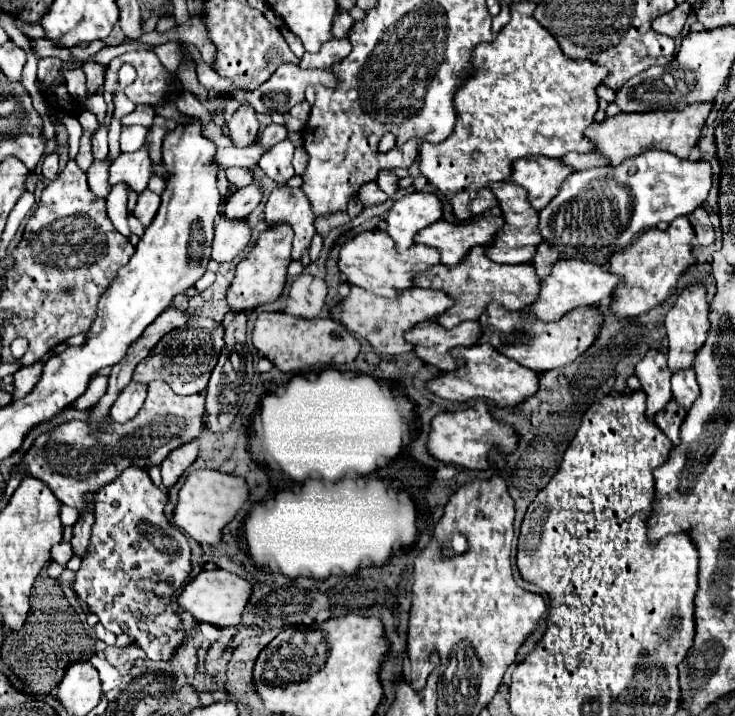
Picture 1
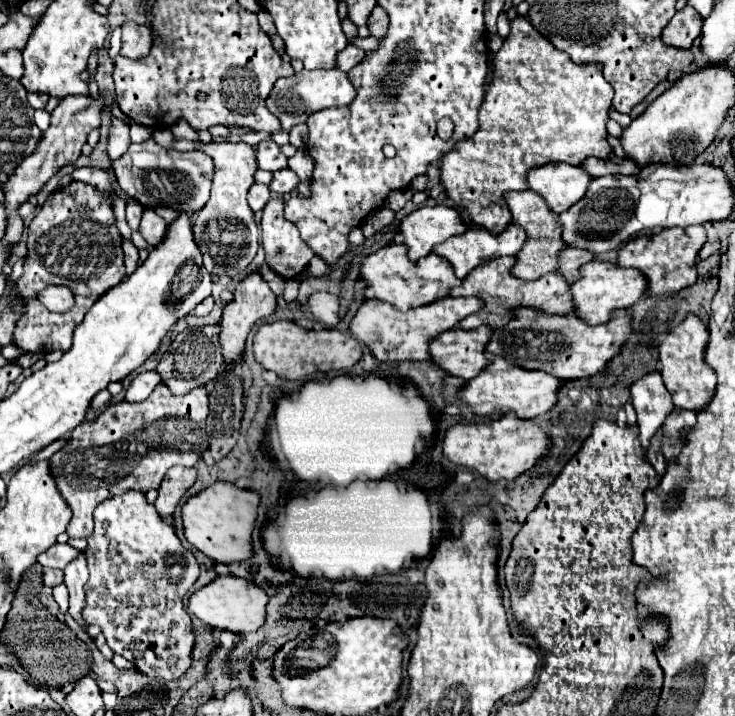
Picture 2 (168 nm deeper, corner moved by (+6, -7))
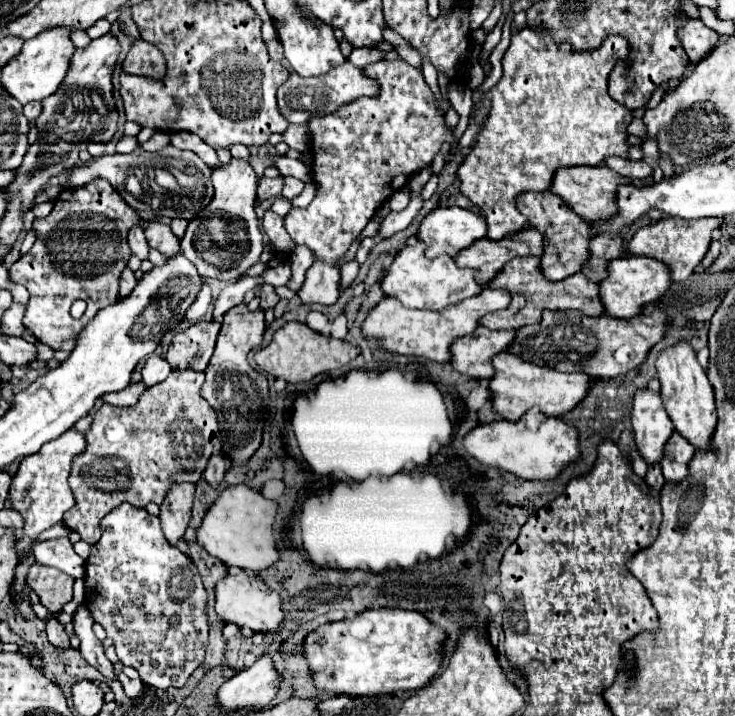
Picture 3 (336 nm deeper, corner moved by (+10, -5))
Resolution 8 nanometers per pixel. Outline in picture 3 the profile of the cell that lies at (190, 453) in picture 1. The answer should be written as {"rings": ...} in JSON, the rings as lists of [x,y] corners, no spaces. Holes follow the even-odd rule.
{"rings":[[[180,482],[168,490],[168,494],[160,506],[162,532],[174,546],[184,536],[184,530],[190,522],[192,498],[194,498],[194,484],[192,482]]]}

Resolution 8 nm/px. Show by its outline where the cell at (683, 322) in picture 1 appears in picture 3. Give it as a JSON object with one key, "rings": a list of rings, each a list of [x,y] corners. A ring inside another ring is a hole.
{"rings":[[[678,340],[674,346],[664,348],[656,358],[658,380],[662,384],[662,400],[668,416],[674,422],[674,428],[696,448],[710,448],[710,438],[716,426],[716,406],[712,384],[700,366],[694,348],[686,340]]]}

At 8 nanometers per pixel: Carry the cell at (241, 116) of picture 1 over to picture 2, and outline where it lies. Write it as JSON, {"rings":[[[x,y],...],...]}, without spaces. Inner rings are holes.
{"rings":[[[185,121],[170,127],[176,139],[187,139],[196,143],[196,150],[208,154],[214,160],[214,182],[212,182],[212,196],[208,204],[192,216],[192,232],[194,242],[198,244],[204,268],[212,276],[238,276],[244,274],[250,266],[252,258],[258,252],[258,226],[254,222],[254,212],[248,206],[246,194],[254,184],[256,166],[256,150],[250,144],[210,144],[200,145],[196,131]]]}

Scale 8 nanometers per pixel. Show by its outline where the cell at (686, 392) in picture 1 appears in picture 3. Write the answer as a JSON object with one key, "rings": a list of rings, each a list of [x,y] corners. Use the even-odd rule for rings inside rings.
{"rings":[[[678,432],[670,436],[670,442],[666,442],[666,450],[662,456],[662,474],[668,482],[682,482],[688,474],[688,462],[694,456],[694,446],[682,438]]]}

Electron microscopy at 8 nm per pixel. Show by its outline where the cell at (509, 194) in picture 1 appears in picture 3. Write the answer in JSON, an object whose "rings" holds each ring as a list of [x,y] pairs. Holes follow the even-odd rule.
{"rings":[[[526,192],[516,198],[518,210],[528,218],[530,226],[534,226],[544,236],[544,252],[540,256],[540,270],[548,280],[562,280],[570,274],[580,272],[582,264],[588,260],[588,242],[592,232],[578,214],[574,214],[556,194],[552,192]]]}

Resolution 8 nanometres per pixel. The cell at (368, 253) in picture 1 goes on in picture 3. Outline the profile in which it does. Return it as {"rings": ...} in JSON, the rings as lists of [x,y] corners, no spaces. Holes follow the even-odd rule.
{"rings":[[[418,242],[414,246],[402,248],[392,264],[386,268],[384,278],[380,282],[382,292],[386,296],[392,296],[400,300],[406,308],[426,308],[426,310],[442,310],[450,304],[456,304],[464,298],[470,298],[478,294],[482,288],[474,280],[474,270],[458,268],[450,256],[438,256],[438,258],[426,258],[424,256],[424,244]]]}

